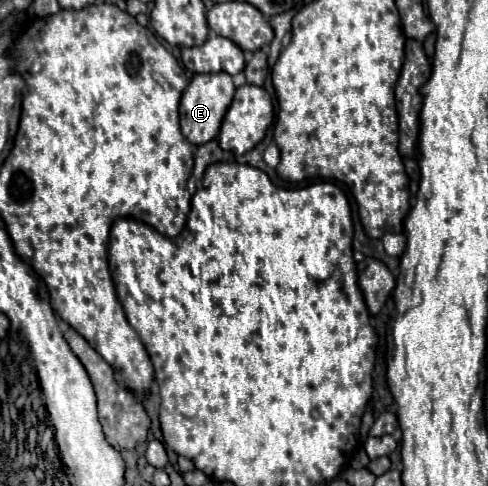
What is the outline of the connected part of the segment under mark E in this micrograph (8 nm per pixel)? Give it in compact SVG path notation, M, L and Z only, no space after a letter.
M224 71L198 73L192 77L188 89L182 93L182 99L180 99L180 127L192 145L208 143L218 135L220 125L222 125L222 117L224 117L228 105L232 103L234 91L236 91L236 87L232 83L232 77Z

